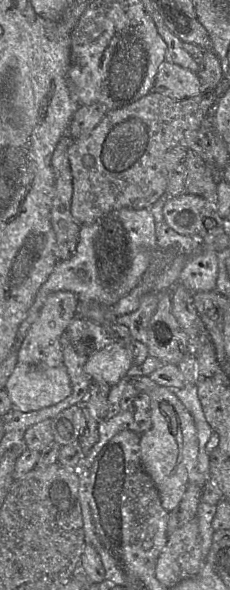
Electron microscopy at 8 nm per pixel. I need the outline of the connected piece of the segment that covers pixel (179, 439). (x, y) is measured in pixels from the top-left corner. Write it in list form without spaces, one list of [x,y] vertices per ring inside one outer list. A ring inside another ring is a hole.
[[[157,386],[149,392],[148,396],[150,398],[150,427],[140,434],[140,460],[145,472],[149,475],[158,491],[162,507],[169,513],[182,501],[189,482],[189,473],[196,465],[198,455],[197,432],[191,415],[171,389]]]

